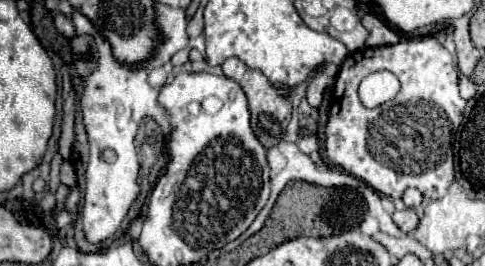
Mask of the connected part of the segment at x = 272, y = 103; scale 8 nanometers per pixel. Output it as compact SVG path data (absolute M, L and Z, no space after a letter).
M230 57L224 61L222 71L226 77L234 79L236 83L240 83L240 87L244 89L246 97L248 97L248 109L250 109L250 123L252 123L252 131L256 133L256 139L264 145L264 149L272 149L276 147L284 135L286 135L286 125L290 121L292 115L292 107L290 101L286 97L286 91L282 89L274 89L268 79L260 73L260 71L252 71L248 69L242 61L236 57Z

